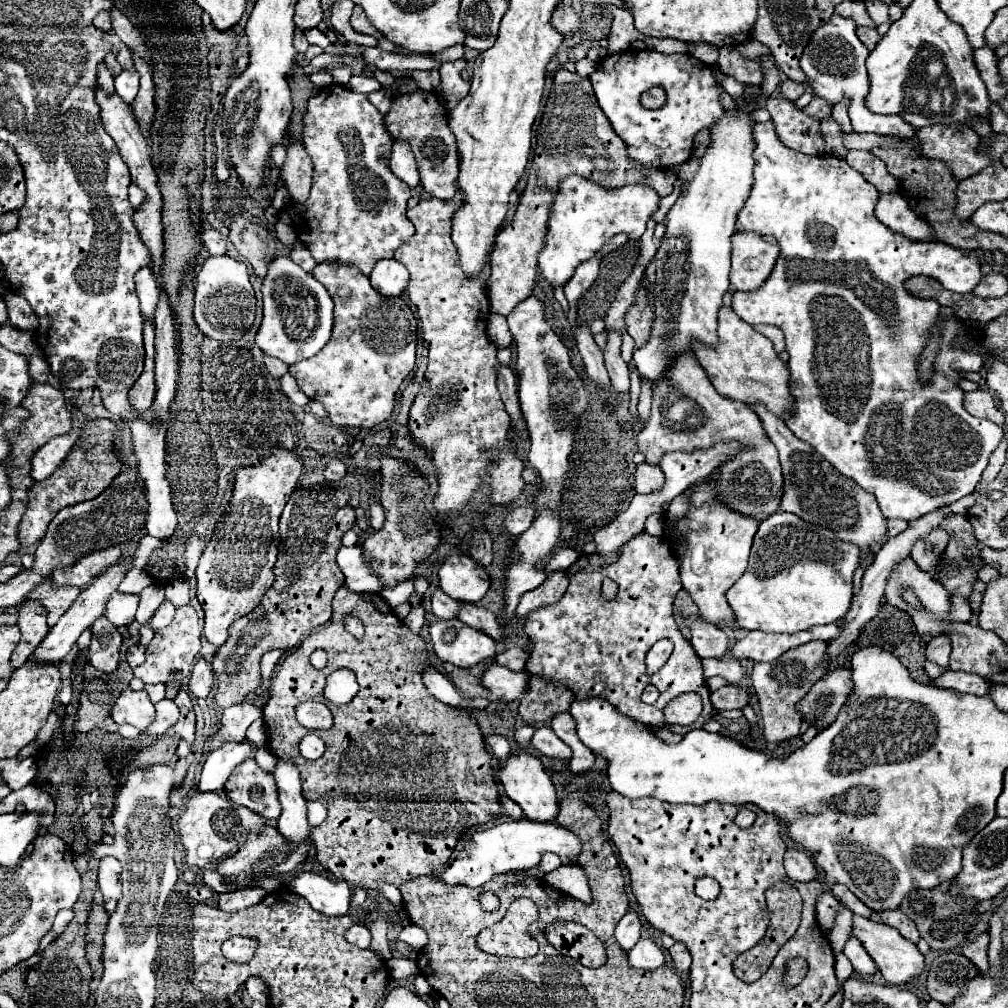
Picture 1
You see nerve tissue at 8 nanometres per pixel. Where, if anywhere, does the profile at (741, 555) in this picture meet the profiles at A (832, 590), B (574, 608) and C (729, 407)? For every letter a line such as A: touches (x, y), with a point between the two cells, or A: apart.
A: touches (741, 575)
B: touches (678, 573)
C: touches (721, 502)

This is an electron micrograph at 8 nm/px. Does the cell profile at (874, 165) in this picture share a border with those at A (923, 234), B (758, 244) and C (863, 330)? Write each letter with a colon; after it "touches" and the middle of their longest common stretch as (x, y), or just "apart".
A: touches (888, 192)
B: apart
C: touches (861, 174)

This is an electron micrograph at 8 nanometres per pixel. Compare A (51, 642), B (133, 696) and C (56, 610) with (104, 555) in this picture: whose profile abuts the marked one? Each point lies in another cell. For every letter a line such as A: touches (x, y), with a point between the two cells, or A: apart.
A: touches (99, 575)
B: apart
C: touches (64, 585)

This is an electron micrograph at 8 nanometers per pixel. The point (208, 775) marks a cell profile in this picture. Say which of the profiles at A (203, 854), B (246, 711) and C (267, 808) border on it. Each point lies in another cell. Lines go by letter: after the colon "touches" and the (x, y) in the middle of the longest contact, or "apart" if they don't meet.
A: touches (209, 792)
B: touches (226, 742)
C: touches (233, 770)

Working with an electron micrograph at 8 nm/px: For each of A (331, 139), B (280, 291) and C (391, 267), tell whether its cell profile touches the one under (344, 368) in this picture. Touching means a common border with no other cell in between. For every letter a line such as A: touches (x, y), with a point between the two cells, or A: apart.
A: touches (345, 263)
B: touches (332, 319)
C: touches (380, 292)

